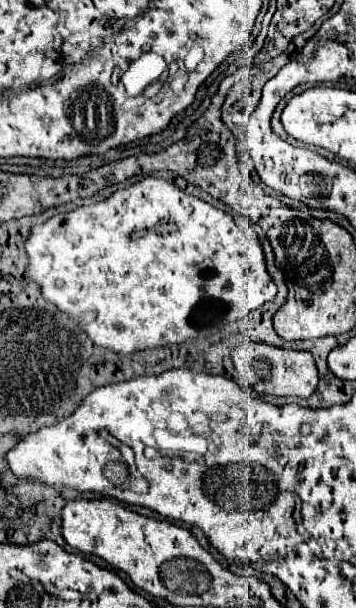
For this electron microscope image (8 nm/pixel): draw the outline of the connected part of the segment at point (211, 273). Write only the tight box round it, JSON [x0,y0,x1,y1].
[25,176,277,354]

